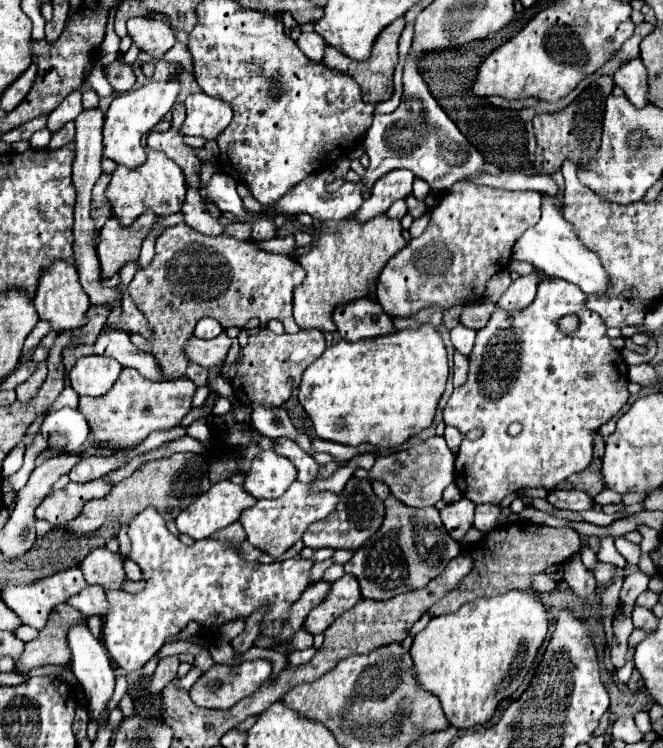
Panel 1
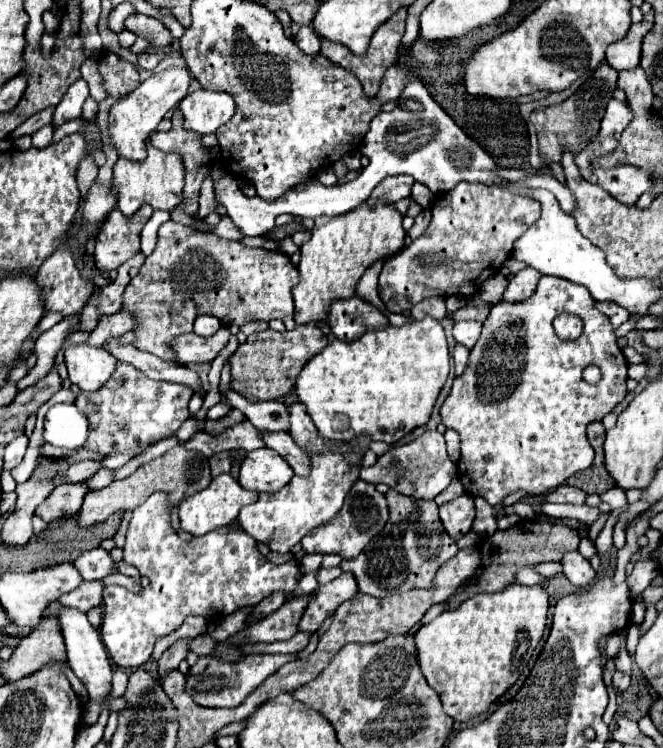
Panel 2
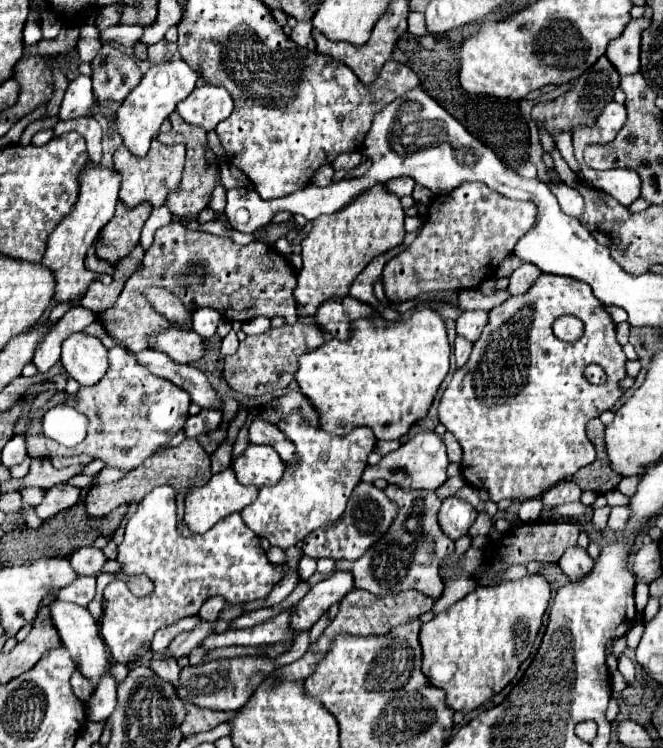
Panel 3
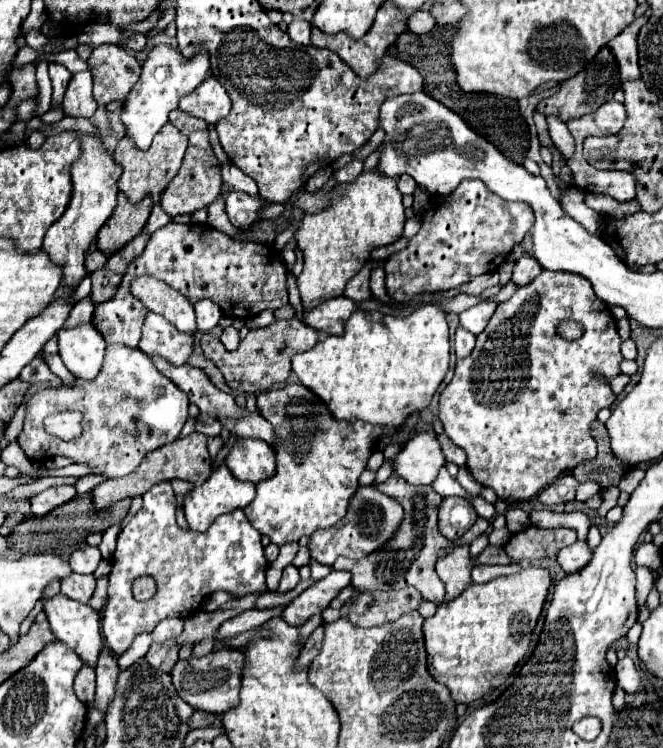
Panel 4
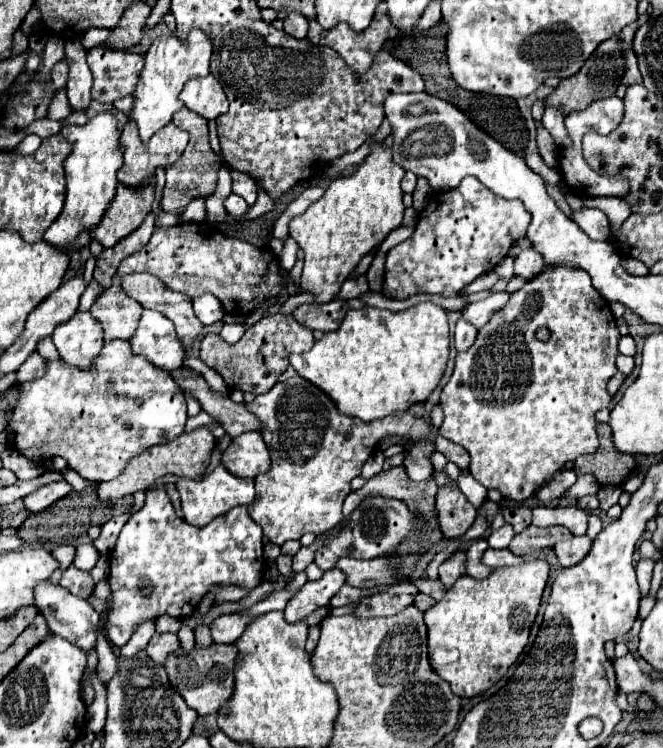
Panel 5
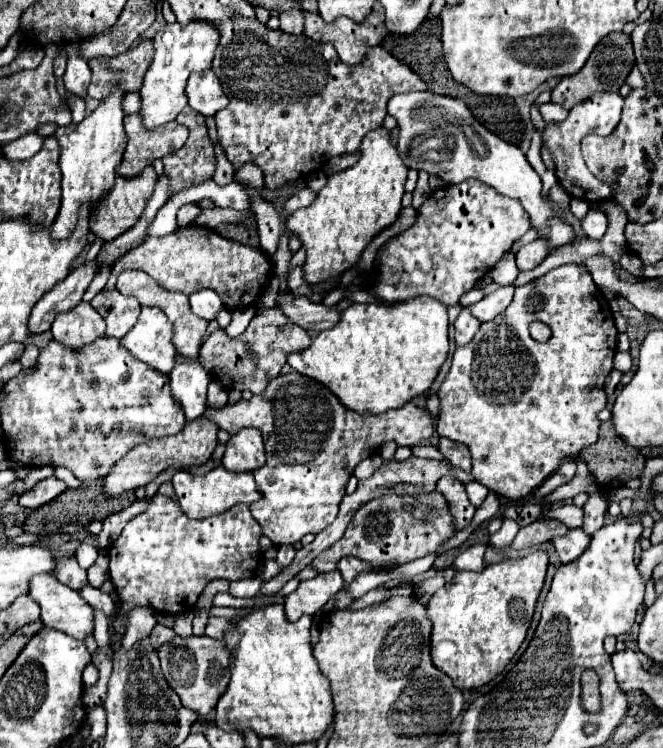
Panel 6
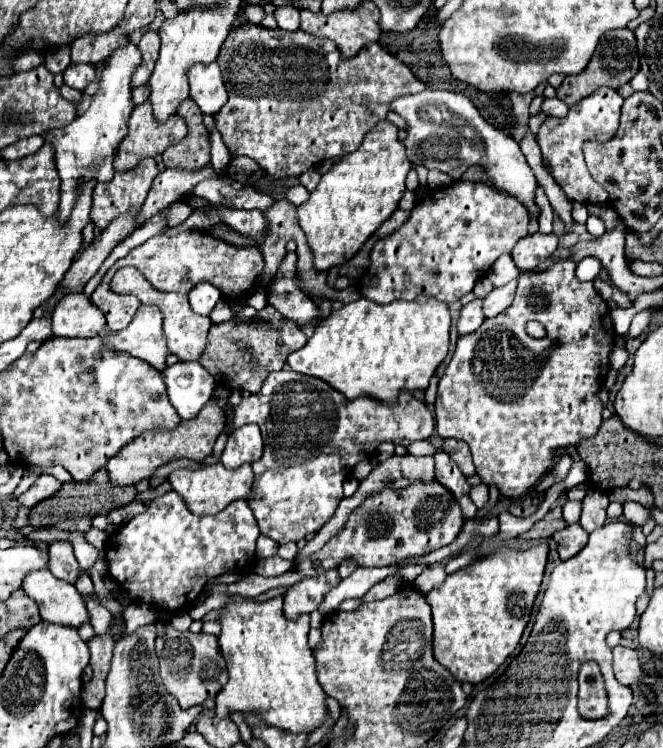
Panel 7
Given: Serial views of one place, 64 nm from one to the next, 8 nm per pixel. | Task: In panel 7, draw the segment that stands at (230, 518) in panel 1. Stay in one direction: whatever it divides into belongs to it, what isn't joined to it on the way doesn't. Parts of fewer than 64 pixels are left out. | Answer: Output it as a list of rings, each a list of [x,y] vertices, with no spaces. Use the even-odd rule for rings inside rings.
[[[220,462],[212,464],[212,466],[202,466],[202,468],[178,468],[168,476],[168,482],[172,484],[172,488],[176,492],[182,492],[182,498],[188,504],[188,510],[192,514],[216,514],[220,510],[224,510],[232,500],[238,498],[248,498],[250,496],[250,488],[252,488],[252,466],[250,464],[242,464],[236,470],[228,470],[224,468]]]

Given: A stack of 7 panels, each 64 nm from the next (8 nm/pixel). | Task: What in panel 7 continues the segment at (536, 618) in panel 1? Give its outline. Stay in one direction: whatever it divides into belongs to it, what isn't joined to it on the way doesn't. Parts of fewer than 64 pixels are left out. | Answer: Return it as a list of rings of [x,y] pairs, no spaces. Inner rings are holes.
[[[546,542],[526,550],[500,546],[462,570],[448,574],[442,584],[426,594],[434,620],[434,658],[446,666],[458,682],[482,682],[514,652],[530,620],[546,558]]]

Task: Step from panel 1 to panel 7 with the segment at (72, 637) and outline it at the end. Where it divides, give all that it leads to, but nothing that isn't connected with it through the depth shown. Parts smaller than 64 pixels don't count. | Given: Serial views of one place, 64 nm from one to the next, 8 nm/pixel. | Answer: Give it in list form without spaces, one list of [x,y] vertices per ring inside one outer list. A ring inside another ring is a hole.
[[[48,568],[26,574],[22,590],[38,604],[40,616],[48,622],[78,628],[88,620],[88,610],[80,592],[72,584],[58,580]]]

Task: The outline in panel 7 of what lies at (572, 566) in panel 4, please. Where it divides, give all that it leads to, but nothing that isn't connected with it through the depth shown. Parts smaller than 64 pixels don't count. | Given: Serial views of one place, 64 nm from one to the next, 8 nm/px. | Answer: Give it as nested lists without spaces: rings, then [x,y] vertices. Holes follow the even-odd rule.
[[[576,522],[576,524],[568,524],[564,530],[554,532],[552,538],[558,544],[560,558],[566,560],[566,558],[572,558],[574,554],[578,554],[584,548],[584,544],[588,540],[588,532]]]

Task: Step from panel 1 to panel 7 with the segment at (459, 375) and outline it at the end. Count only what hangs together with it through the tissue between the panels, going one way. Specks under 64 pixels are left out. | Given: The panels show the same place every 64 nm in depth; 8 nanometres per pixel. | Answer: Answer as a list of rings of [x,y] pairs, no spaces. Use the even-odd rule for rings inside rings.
[[[476,298],[476,300],[472,300],[470,304],[466,304],[466,306],[462,308],[460,320],[458,320],[458,332],[460,332],[460,334],[474,332],[482,322],[484,322],[482,298]]]

